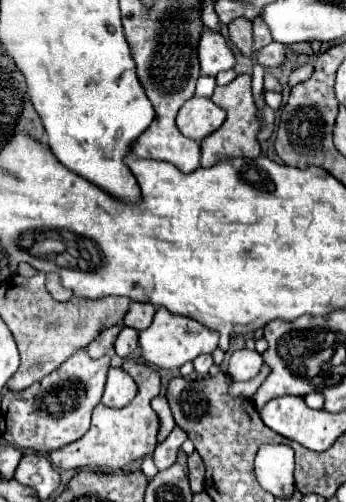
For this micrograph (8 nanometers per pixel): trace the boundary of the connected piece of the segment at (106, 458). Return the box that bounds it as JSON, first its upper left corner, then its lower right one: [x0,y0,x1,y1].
[50,360,160,470]

